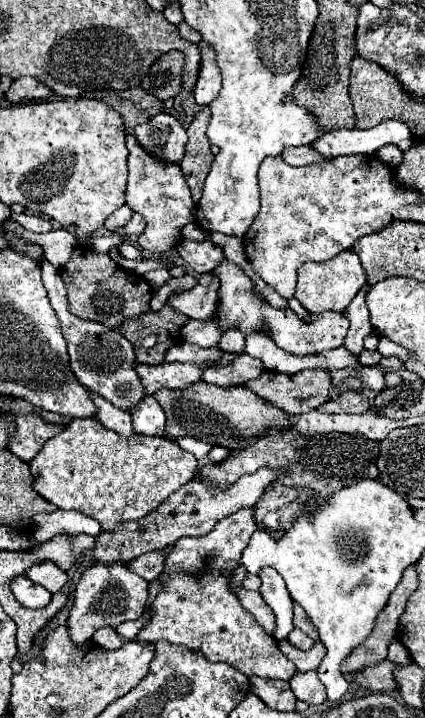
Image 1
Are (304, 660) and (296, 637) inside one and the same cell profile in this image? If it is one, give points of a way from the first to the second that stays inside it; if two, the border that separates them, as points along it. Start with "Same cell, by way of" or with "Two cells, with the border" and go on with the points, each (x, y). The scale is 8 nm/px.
Two cells, with the border (286, 640), (291, 645), (293, 645), (293, 647), (302, 650), (311, 649), (315, 641)

